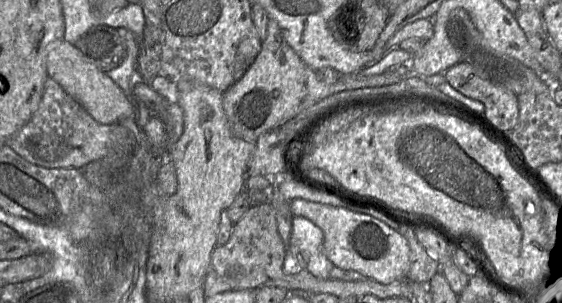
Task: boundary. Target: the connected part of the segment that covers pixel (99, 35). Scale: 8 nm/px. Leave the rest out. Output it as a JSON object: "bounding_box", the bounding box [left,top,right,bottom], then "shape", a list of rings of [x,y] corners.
{"bounding_box":[75,24,126,73],"shape":[[[103,24],[90,28],[75,46],[105,73],[116,68],[126,57],[126,46],[117,28]]]}

